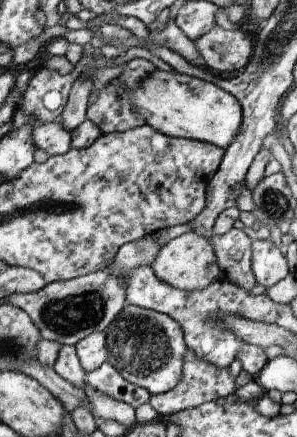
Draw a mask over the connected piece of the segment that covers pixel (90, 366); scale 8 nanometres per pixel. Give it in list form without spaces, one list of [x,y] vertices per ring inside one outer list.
[[[96,331],[75,345],[77,357],[85,373],[97,371],[108,360],[107,339],[105,331]]]

